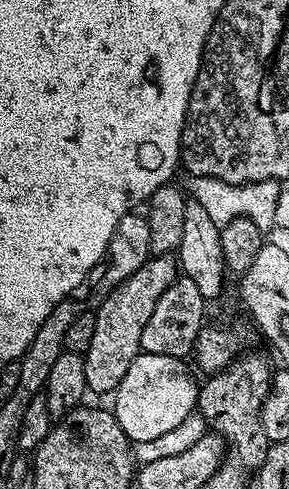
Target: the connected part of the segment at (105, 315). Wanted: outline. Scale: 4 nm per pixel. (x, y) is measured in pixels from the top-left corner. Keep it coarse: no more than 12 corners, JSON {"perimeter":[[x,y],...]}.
{"perimeter":[[148,258],[94,311],[83,359],[88,391],[116,391],[141,332],[176,280]]}

